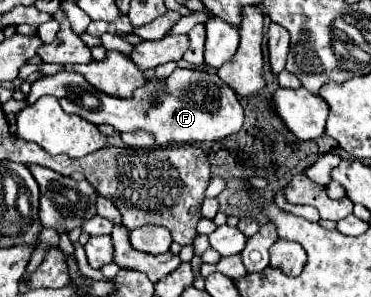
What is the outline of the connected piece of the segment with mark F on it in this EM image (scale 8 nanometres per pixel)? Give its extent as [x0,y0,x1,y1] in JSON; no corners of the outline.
[26,68,244,148]

